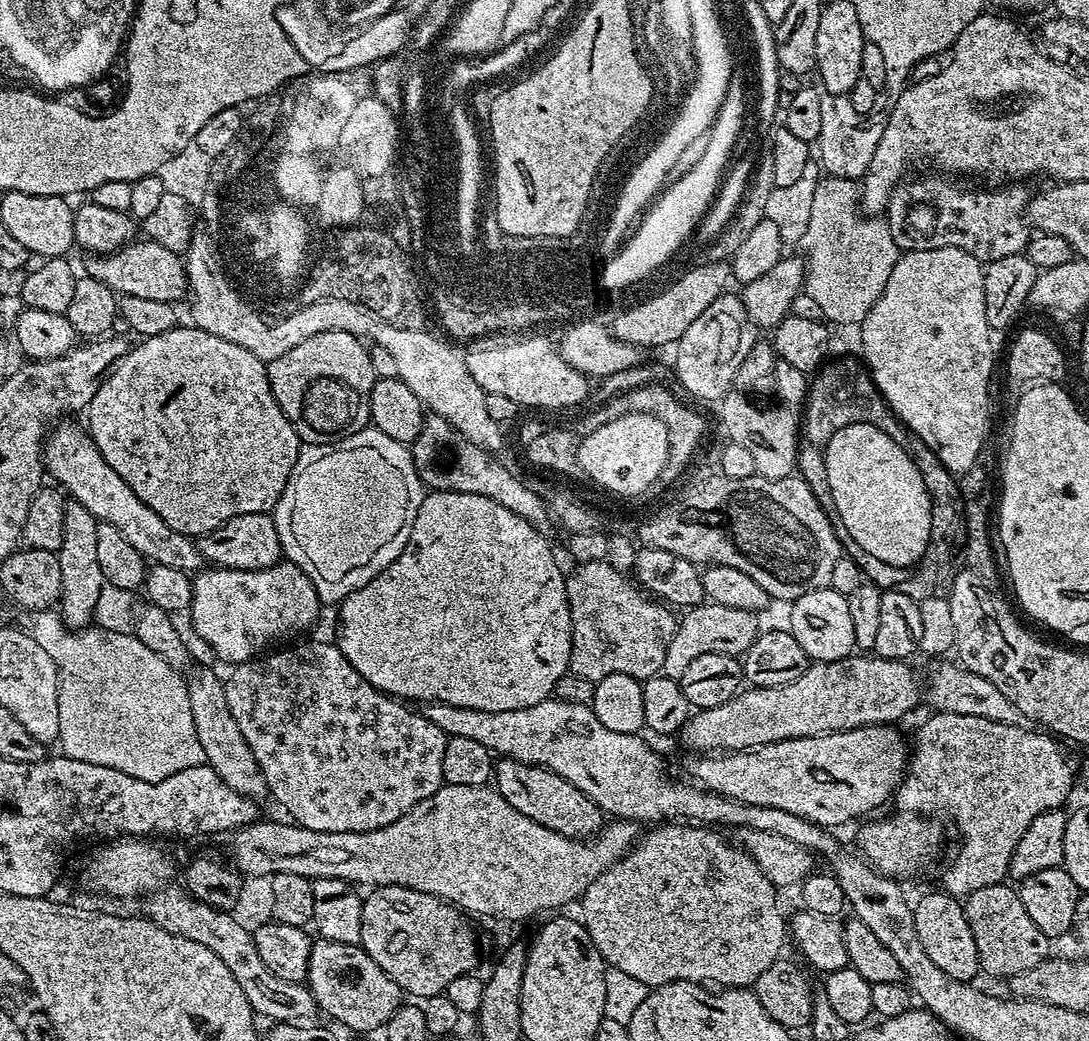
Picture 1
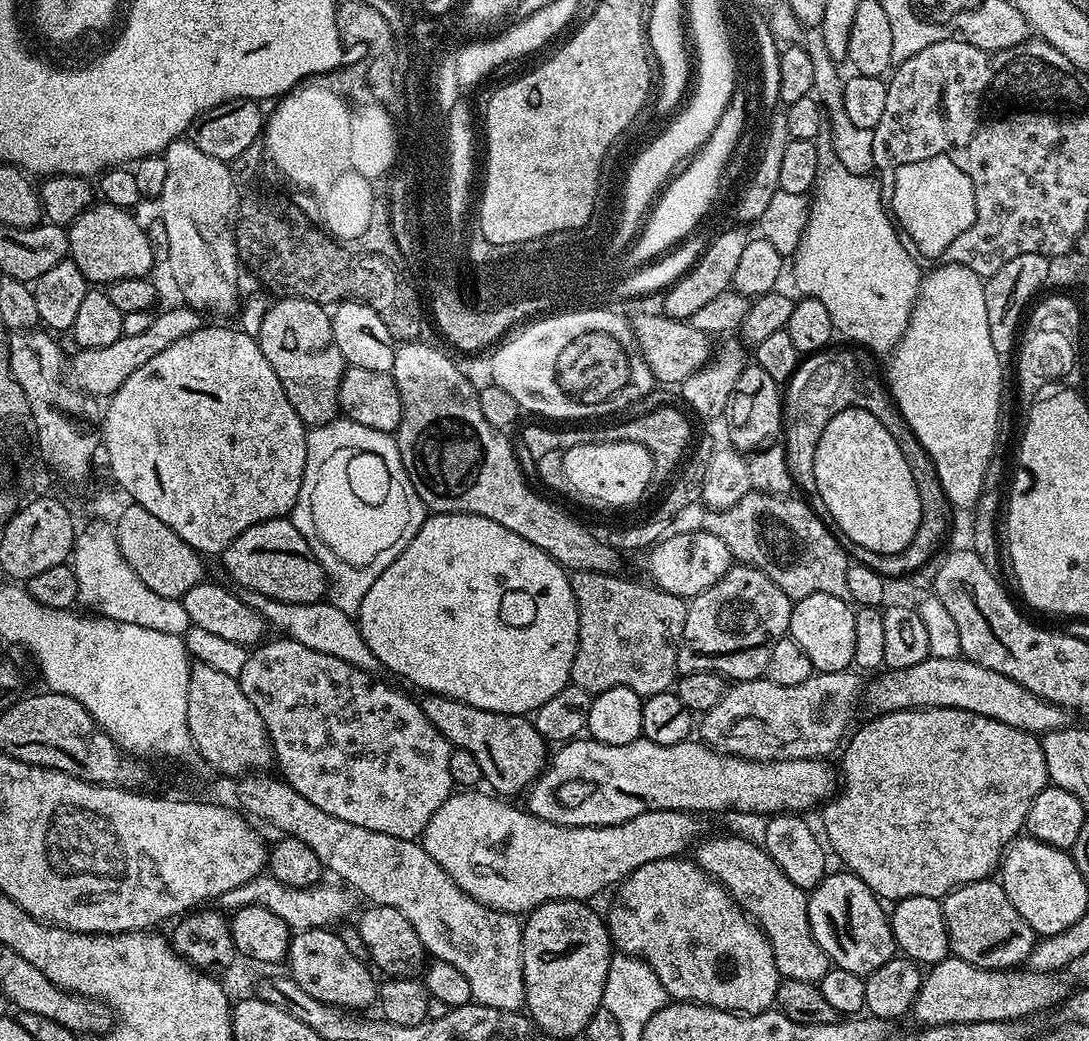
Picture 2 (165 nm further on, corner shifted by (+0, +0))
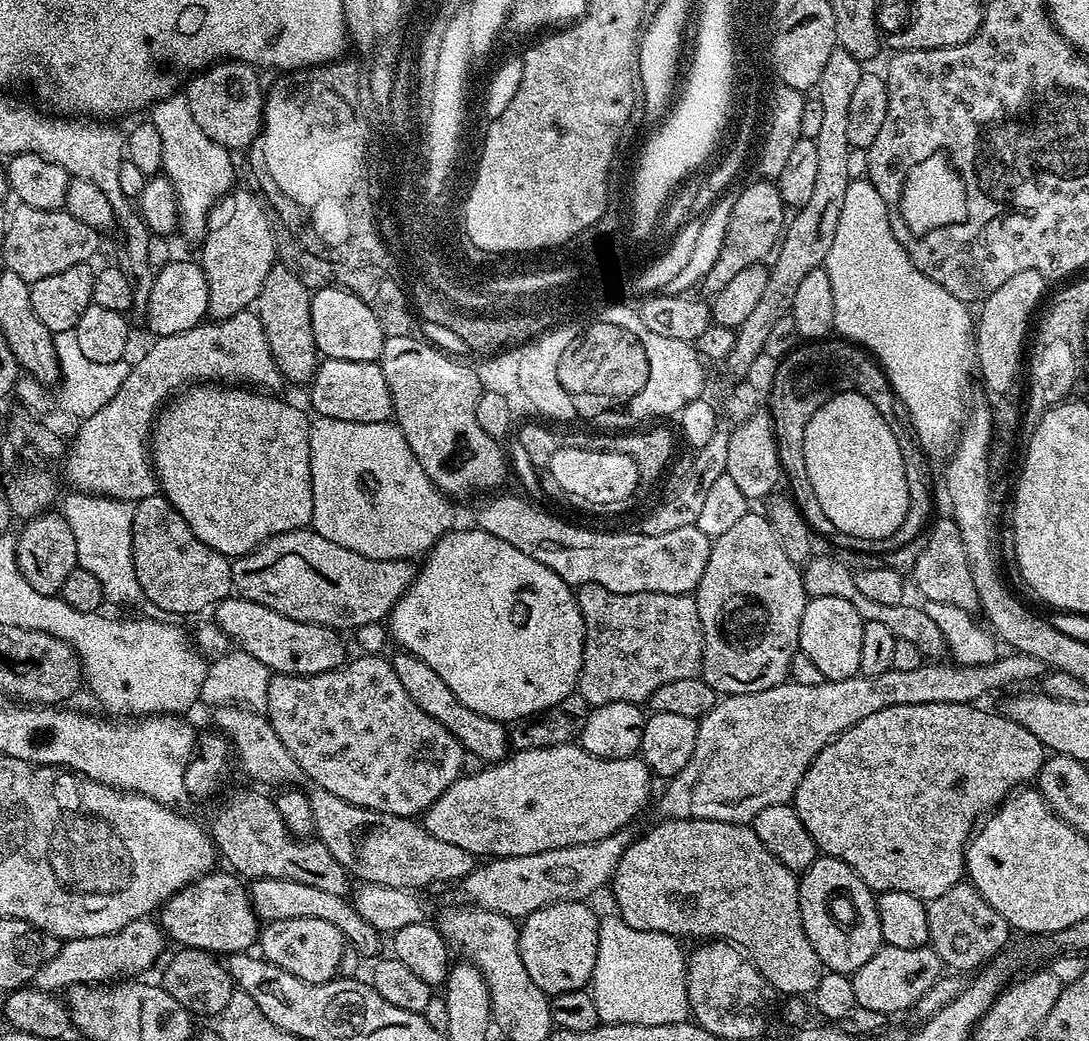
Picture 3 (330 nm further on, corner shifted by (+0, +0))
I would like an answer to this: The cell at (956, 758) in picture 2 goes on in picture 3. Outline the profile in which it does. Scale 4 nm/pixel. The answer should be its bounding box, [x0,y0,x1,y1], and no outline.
[794,703,1046,901]

